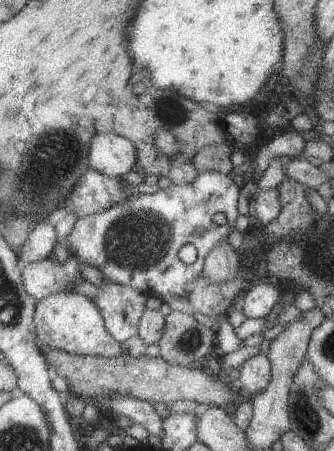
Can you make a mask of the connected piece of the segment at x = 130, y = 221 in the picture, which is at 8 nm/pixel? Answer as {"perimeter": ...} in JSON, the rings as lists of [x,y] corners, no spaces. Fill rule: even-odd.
{"perimeter":[[[200,171],[199,177],[193,183],[172,184],[165,189],[159,188],[154,194],[136,192],[129,195],[123,203],[111,206],[111,209],[107,209],[106,212],[78,217],[67,237],[67,247],[79,263],[97,267],[104,275],[103,279],[107,279],[107,281],[143,291],[148,296],[155,295],[162,298],[165,295],[177,295],[177,297],[185,297],[187,283],[202,274],[207,255],[219,243],[227,243],[229,235],[235,230],[235,221],[240,215],[237,212],[237,201],[241,195],[239,190],[240,187],[228,175],[221,175],[217,171]],[[217,213],[223,213],[227,223],[215,224],[213,217]],[[198,228],[204,229],[200,235],[196,234]],[[187,243],[194,245],[198,251],[198,257],[192,264],[186,264],[178,257],[179,249]]]}

